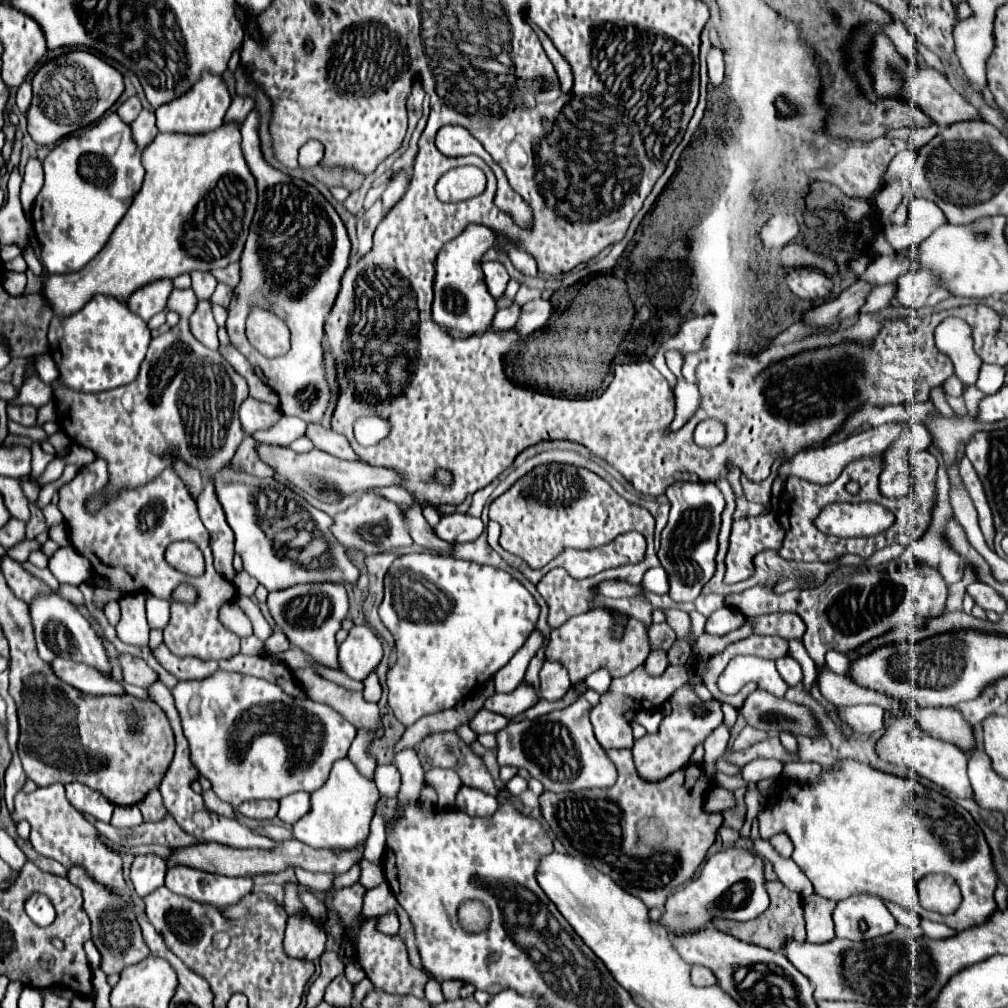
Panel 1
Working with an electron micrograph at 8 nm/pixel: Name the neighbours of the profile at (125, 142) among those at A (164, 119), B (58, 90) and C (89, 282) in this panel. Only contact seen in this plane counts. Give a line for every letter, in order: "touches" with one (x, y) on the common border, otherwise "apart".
A: apart
B: touches (81, 130)
C: touches (116, 225)

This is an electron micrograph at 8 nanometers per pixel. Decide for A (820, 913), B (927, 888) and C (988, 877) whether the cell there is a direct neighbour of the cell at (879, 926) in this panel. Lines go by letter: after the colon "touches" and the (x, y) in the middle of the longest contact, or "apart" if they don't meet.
A: touches (833, 920)
B: apart
C: touches (861, 894)

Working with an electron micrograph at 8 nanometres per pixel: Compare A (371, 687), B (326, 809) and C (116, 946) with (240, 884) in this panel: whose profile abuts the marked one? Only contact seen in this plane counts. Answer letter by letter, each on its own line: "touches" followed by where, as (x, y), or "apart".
A: apart
B: apart
C: apart

